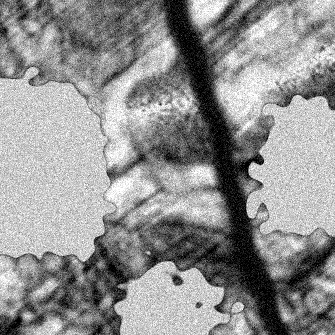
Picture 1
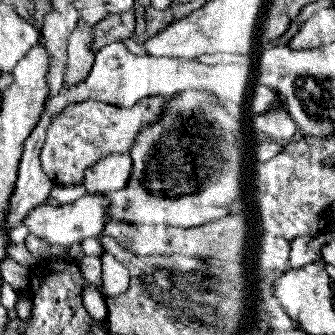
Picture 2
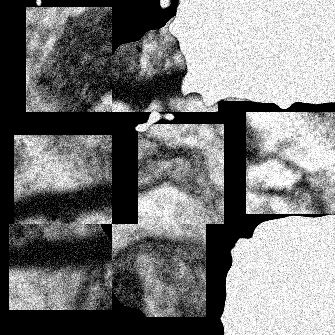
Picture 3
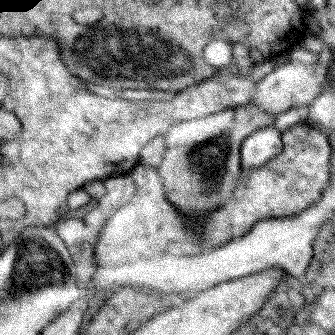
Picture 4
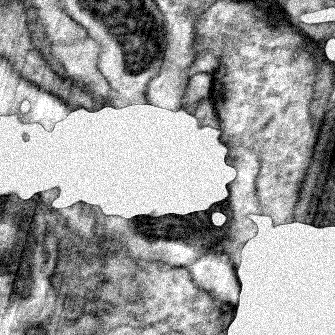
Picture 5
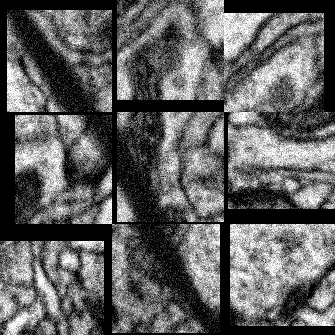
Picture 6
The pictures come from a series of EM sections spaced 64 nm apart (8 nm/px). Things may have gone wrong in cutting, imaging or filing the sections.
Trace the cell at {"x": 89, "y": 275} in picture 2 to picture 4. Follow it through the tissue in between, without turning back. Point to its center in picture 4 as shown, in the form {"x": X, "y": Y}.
{"x": 70, "y": 136}

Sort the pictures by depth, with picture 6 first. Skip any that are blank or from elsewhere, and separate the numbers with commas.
6, 1, 5, 3, 2, 4

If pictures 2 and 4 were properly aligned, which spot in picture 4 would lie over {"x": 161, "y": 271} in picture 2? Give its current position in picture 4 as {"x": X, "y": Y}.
{"x": 182, "y": 71}

